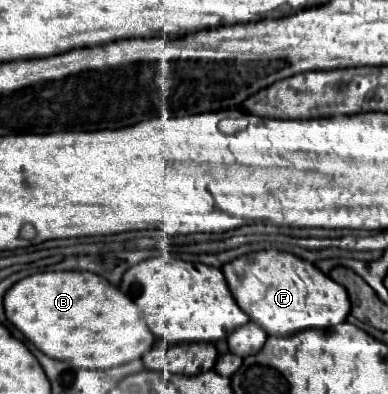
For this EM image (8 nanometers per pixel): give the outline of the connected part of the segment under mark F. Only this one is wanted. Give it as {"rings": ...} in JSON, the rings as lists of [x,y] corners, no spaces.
{"rings":[[[278,249],[248,253],[226,263],[222,273],[240,309],[250,321],[264,327],[268,335],[288,337],[302,329],[326,329],[344,323],[350,313],[350,299],[344,287],[324,275],[314,263],[292,253]]]}

